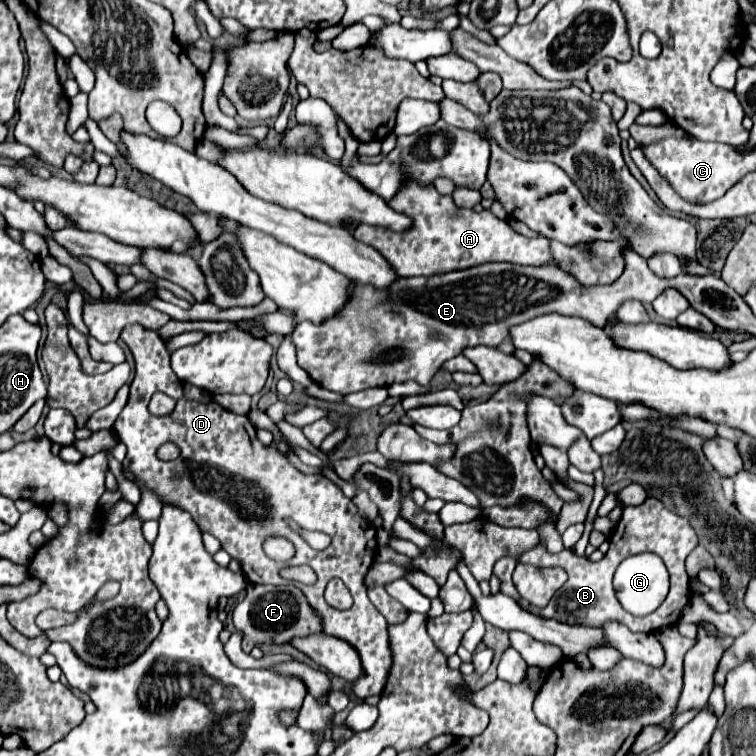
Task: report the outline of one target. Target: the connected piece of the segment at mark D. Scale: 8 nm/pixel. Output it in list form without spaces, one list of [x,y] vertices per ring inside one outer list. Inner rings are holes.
[[[133,324],[123,330],[121,340],[129,346],[135,358],[135,378],[129,386],[129,402],[113,426],[119,442],[127,446],[123,466],[145,482],[147,488],[157,492],[163,502],[189,512],[201,532],[213,534],[221,542],[221,548],[241,562],[245,576],[253,584],[287,584],[287,580],[279,576],[283,562],[267,558],[263,542],[269,534],[281,534],[293,542],[295,556],[287,560],[285,566],[309,564],[317,574],[315,584],[295,586],[305,594],[313,612],[321,618],[323,632],[349,642],[361,656],[363,676],[351,682],[351,694],[357,698],[379,696],[391,666],[391,650],[387,622],[367,598],[365,588],[365,574],[377,554],[377,532],[373,524],[359,518],[357,506],[345,498],[337,484],[323,476],[299,472],[273,444],[261,444],[247,416],[225,410],[215,402],[201,404],[185,400],[183,384],[169,366],[169,352],[153,330]],[[155,392],[163,392],[177,402],[173,414],[163,418],[149,414],[147,404]],[[165,442],[173,442],[181,448],[177,460],[163,462],[155,456],[157,448]],[[221,494],[227,494],[227,498],[221,498]],[[247,516],[263,516],[263,522],[249,520]],[[287,520],[295,522],[301,530],[331,536],[331,544],[325,550],[313,550],[305,538],[287,524]],[[331,578],[341,578],[351,590],[353,606],[349,610],[335,610],[324,600],[325,586]]]

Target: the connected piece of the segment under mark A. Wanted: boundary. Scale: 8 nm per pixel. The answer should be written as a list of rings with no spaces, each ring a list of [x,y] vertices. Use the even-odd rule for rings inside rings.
[[[407,180],[403,188],[387,202],[395,212],[413,220],[407,232],[391,232],[389,228],[375,228],[361,224],[355,230],[355,240],[373,246],[397,276],[433,276],[453,270],[465,270],[487,262],[511,262],[519,266],[557,266],[549,250],[547,238],[527,238],[515,232],[505,220],[495,218],[489,210],[481,214],[455,206],[451,196],[443,196],[433,184],[421,186]]]

